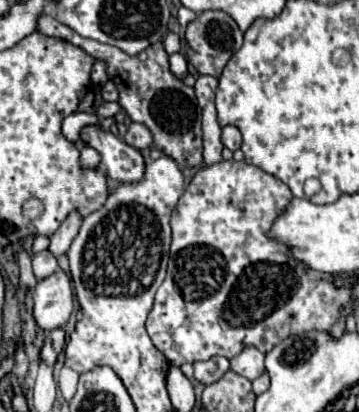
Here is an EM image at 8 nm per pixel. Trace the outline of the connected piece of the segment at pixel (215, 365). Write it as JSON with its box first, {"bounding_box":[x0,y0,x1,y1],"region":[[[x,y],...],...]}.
{"bounding_box":[194,357,228,385],"region":[[[212,357],[208,361],[196,361],[194,363],[194,377],[204,383],[204,385],[210,385],[214,381],[218,381],[226,371],[228,371],[228,359],[226,357]]]}

